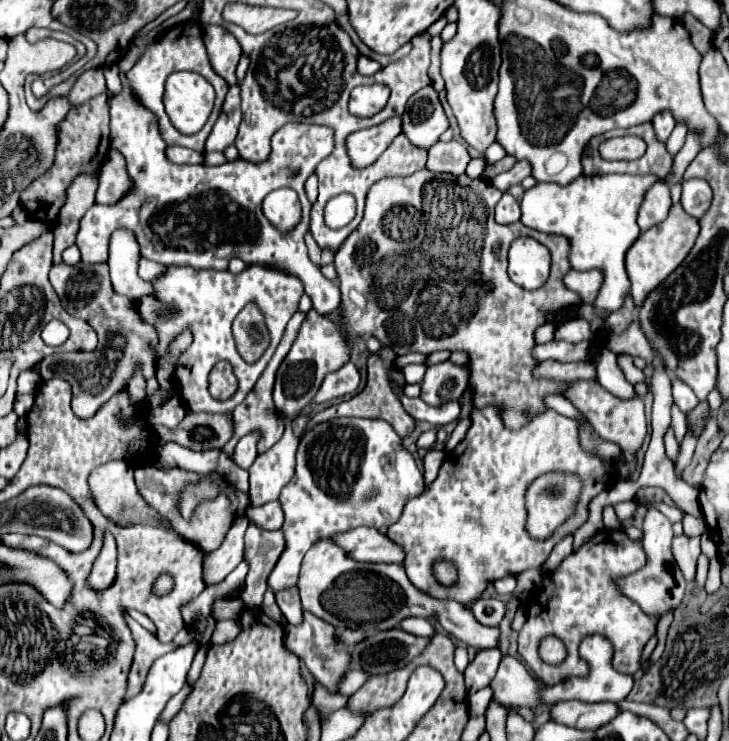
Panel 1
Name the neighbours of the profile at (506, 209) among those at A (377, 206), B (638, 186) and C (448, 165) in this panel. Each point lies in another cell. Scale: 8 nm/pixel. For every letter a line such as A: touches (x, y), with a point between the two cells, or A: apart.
A: touches (495, 218)
B: touches (520, 210)
C: apart

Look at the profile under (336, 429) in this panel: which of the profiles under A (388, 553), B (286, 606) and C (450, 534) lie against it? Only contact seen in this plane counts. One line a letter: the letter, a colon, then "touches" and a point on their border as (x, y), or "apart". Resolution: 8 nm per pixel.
A: touches (355, 527)
B: touches (285, 587)
C: touches (406, 505)

